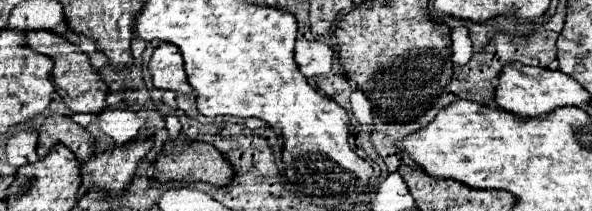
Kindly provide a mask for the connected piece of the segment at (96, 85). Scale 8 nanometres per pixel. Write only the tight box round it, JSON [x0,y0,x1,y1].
[25,30,107,112]

